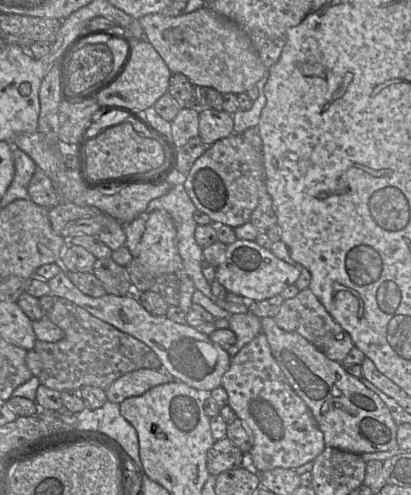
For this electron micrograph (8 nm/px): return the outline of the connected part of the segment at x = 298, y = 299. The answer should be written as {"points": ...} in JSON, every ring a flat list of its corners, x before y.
{"points":[[310,288,303,289,295,297,284,300,274,320,281,329,301,335,329,359,339,363,354,347,350,335,333,319]]}

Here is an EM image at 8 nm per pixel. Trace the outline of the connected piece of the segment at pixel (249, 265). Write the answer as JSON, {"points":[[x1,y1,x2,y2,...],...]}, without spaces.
{"points":[[236,239,227,245,221,263,216,268,216,280,228,292,246,297,252,301,262,301,281,295,282,291,295,284,300,270,276,257,270,250,261,247,255,240]]}

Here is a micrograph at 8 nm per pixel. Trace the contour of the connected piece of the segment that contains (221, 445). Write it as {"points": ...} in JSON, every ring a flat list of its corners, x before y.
{"points":[[227,437,215,441,207,453,207,468,212,475,243,465,248,465,248,455]]}

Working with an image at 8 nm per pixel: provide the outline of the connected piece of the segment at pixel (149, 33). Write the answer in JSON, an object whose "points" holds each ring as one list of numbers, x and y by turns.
{"points":[[208,7,177,17,163,13,139,18,146,39,167,64,172,74,183,74,196,87,213,87,220,93,247,92,269,71,247,34,231,20]]}

